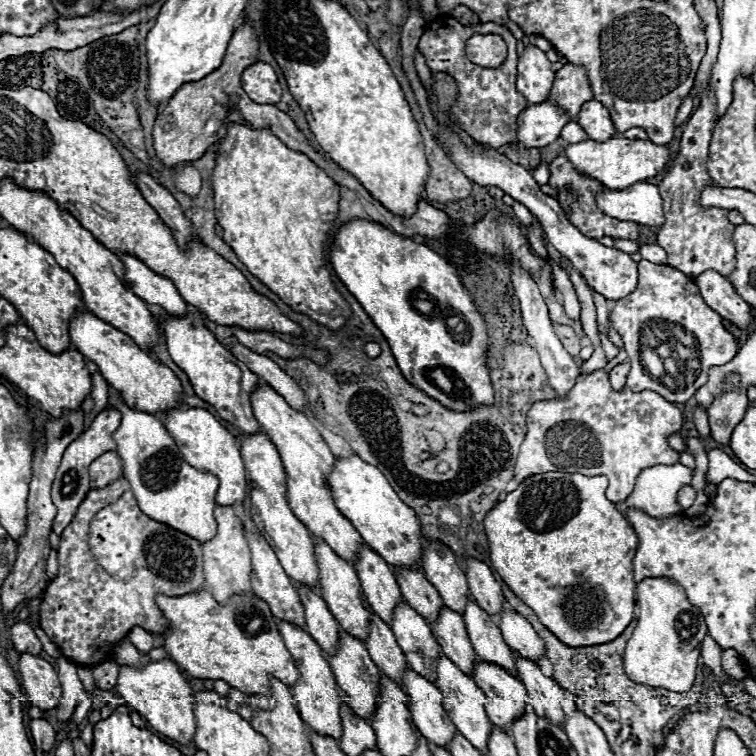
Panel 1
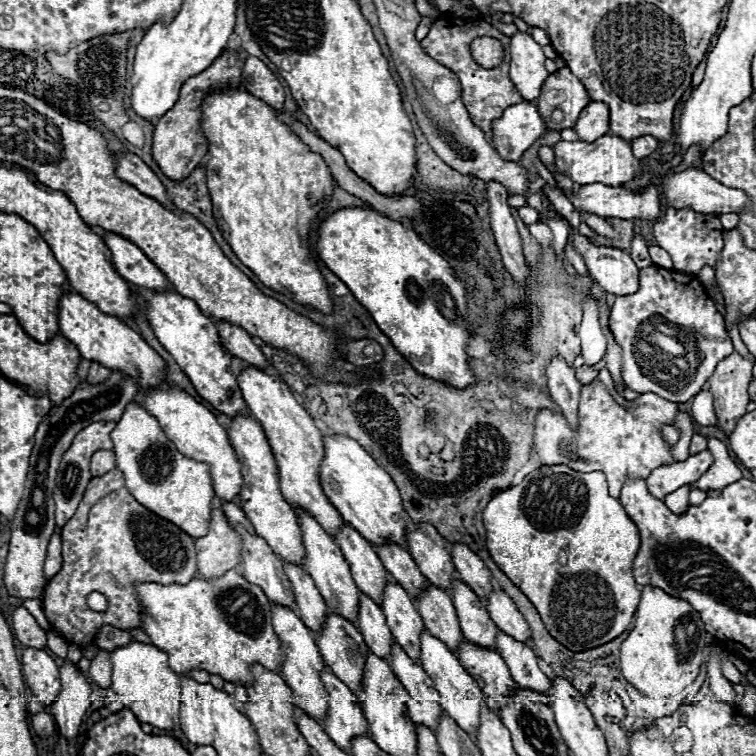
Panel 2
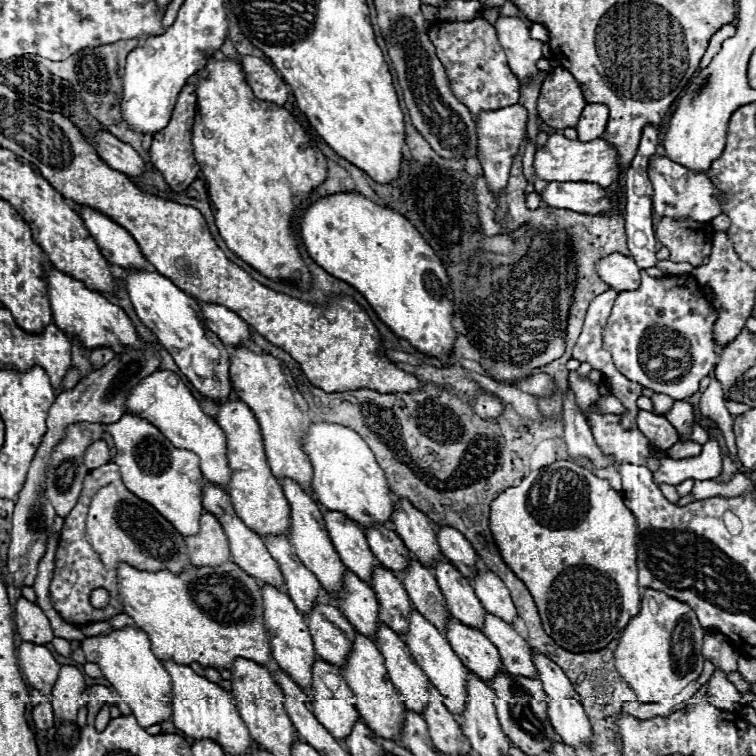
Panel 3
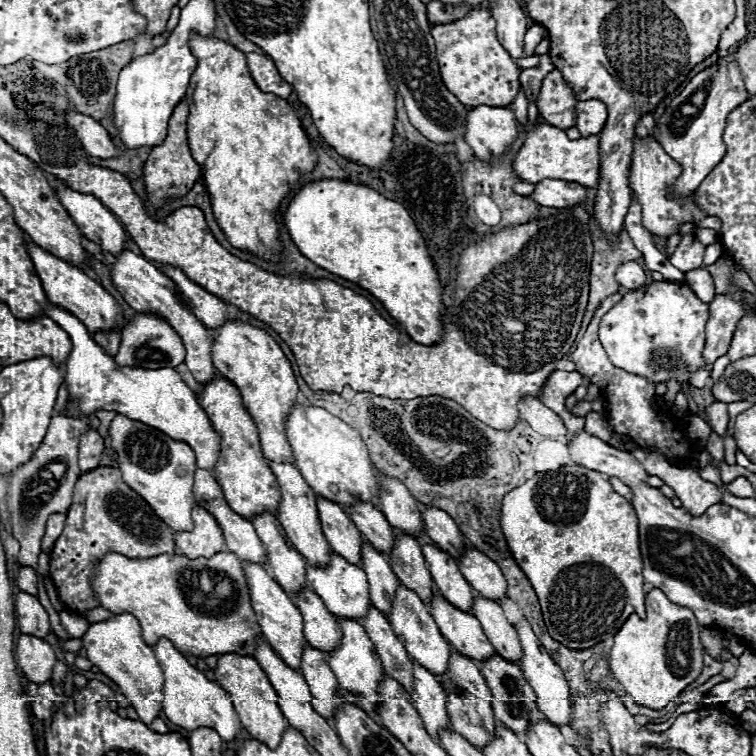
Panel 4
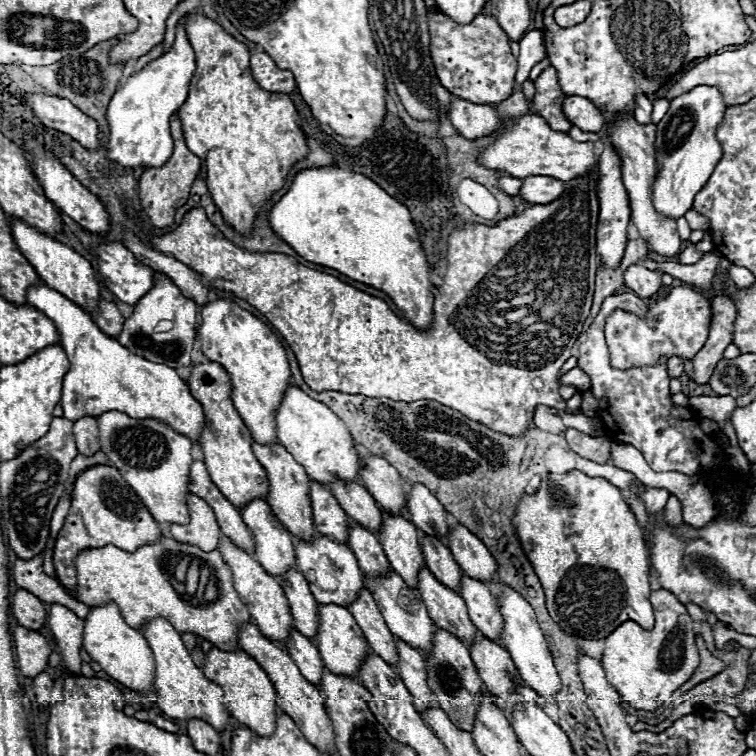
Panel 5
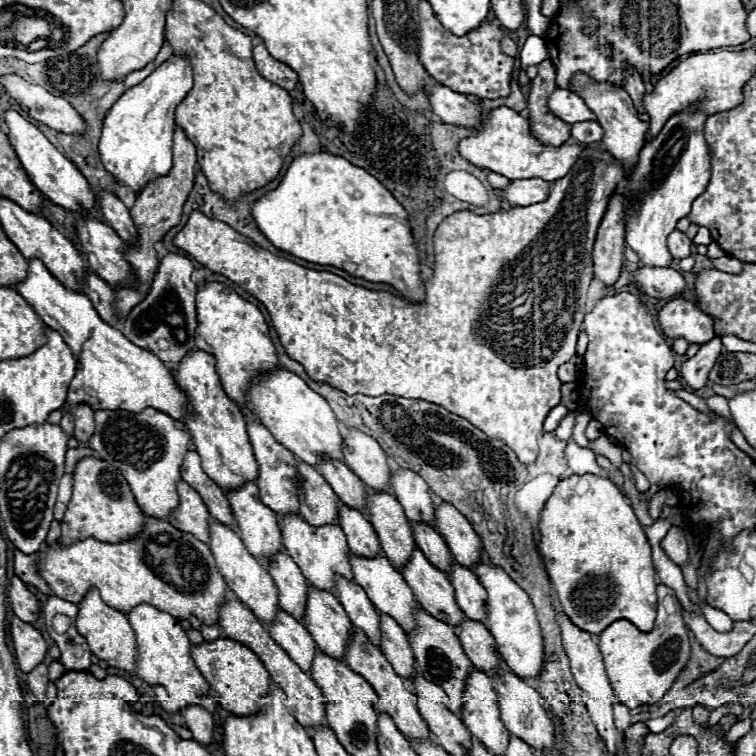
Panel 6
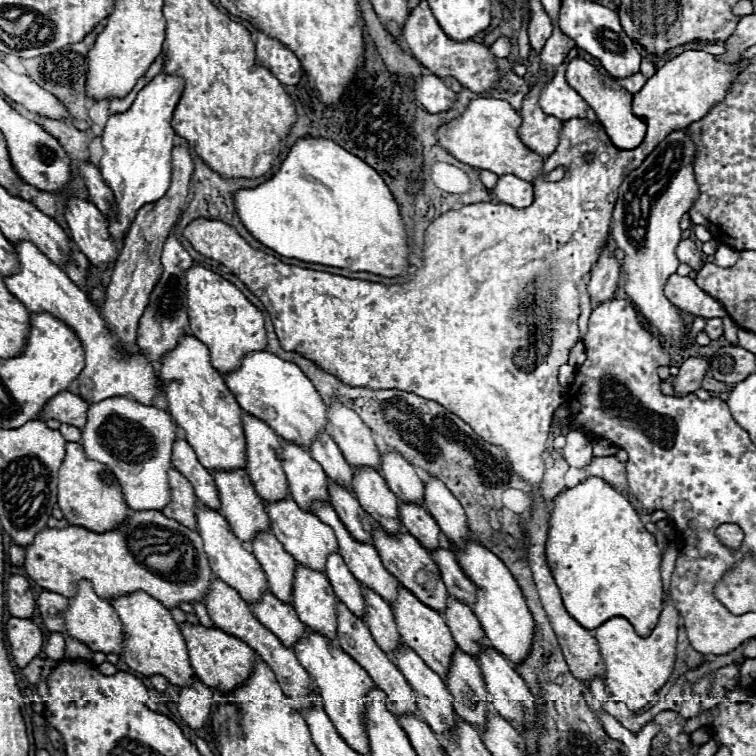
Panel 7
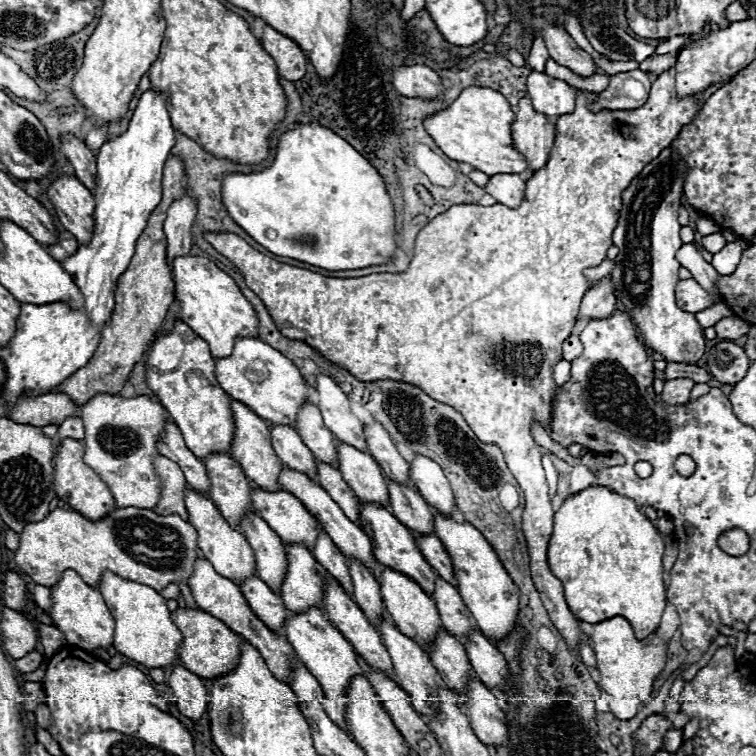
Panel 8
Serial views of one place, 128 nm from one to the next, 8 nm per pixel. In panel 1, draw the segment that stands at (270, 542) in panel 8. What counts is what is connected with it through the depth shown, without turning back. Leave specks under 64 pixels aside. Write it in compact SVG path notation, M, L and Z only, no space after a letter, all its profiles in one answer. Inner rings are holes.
M340 632L340 648L338 648L338 652L334 656L326 656L326 658L328 658L328 662L330 662L332 670L334 670L338 686L348 696L350 708L356 712L356 716L360 716L364 720L370 720L374 716L376 704L380 700L380 670L372 662L364 642L356 640L354 636L350 636L346 632Z

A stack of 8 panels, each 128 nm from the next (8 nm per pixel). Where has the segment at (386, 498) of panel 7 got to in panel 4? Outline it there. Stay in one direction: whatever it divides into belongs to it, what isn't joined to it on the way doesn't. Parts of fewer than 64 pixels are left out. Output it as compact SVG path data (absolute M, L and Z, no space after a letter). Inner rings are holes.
M396 534L396 544L388 560L398 580L408 590L414 590L420 596L420 600L424 600L424 604L428 606L436 596L436 590L432 586L432 576L426 568L418 540L408 534Z

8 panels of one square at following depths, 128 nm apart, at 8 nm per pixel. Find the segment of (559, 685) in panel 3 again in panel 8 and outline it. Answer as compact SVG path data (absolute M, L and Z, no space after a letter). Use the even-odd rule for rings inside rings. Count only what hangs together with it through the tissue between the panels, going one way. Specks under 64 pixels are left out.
M434 512L434 528L436 536L442 540L444 548L448 550L452 564L454 564L454 576L458 580L458 592L464 598L464 604L476 618L480 630L490 640L504 640L518 622L518 588L500 564L496 552L492 546L484 540L484 536L468 522L456 522L452 518L446 518L438 512Z

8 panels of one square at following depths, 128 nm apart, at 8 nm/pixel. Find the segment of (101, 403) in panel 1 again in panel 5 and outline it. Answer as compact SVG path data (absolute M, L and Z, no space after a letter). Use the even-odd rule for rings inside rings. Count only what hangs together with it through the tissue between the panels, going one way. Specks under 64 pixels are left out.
M102 300L100 306L98 306L98 312L94 314L94 322L96 322L96 326L98 326L104 334L108 334L108 336L112 336L112 338L118 338L118 336L120 336L120 328L122 328L122 324L124 324L124 318L122 318L122 314L118 312L118 308L114 306L114 302Z

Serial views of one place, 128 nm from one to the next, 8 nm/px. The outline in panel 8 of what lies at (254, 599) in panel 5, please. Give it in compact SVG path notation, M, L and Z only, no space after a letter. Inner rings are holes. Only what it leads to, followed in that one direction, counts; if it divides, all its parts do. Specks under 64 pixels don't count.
M186 490L186 508L190 514L188 522L198 532L198 546L202 550L202 556L214 566L214 570L220 576L224 576L232 582L240 582L240 580L246 580L248 576L256 576L254 550L250 548L250 544L246 542L246 538L240 532L236 532L228 526L228 522L222 518L218 508L212 504L212 500L208 500L204 494L198 494L196 490Z

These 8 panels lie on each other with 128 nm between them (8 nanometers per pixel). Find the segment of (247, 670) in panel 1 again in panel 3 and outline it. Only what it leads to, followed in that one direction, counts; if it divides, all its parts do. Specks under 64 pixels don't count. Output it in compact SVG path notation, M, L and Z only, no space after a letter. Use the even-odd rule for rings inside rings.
M234 562L222 566L192 566L182 574L172 572L144 572L128 564L118 566L118 588L124 606L124 614L132 616L134 622L150 636L152 650L160 660L176 660L176 664L198 662L208 668L230 670L236 658L248 658L258 664L268 664L272 658L270 640L264 628L264 606L260 582L248 576Z

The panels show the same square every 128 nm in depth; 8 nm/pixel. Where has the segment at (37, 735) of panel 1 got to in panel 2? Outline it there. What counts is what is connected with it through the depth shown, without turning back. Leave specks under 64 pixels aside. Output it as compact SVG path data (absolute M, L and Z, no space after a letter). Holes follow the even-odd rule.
M40 712L36 716L31 717L31 726L34 728L34 732L40 736L40 738L48 738L54 734L56 726L54 726L54 718L48 714L48 712Z

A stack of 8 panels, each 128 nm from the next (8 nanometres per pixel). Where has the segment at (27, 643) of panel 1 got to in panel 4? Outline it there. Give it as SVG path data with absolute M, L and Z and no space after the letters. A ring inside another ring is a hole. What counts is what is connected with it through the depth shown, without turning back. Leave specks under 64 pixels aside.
M20 592L16 596L16 616L18 616L18 628L22 634L30 634L36 638L44 638L50 634L50 620L48 612L42 608L38 598Z

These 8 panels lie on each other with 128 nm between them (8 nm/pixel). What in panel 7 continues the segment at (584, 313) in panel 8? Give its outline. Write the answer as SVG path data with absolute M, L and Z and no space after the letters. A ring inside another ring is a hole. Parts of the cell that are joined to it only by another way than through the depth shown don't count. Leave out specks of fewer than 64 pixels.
M608 236L606 246L600 250L598 260L592 266L592 278L588 282L588 294L598 300L598 304L612 300L614 292L618 288L618 274L620 274L620 264L614 258L614 240Z

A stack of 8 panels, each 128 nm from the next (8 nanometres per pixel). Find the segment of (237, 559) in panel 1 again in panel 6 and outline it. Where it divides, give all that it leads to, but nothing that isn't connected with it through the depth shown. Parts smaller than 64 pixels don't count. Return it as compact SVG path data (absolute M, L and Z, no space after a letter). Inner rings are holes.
M178 482L178 494L180 506L170 514L168 522L174 528L180 528L182 532L196 536L204 544L210 544L210 524L214 522L214 518L210 516L200 494L186 482Z

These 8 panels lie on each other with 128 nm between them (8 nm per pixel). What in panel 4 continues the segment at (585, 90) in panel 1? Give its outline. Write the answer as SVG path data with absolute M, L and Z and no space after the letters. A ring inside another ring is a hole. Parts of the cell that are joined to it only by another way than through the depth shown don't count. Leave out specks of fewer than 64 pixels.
M552 70L542 82L536 106L548 124L566 130L576 124L576 102L578 98L566 84L564 76L558 70Z

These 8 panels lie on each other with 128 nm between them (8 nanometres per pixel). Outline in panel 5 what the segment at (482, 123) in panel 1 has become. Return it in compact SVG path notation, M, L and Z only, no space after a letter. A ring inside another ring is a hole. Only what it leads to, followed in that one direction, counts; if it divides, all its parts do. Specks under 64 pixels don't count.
M428 12L428 30L430 56L446 90L474 104L500 104L512 94L516 58L510 52L508 36L492 16L478 14L470 24L456 24L440 12Z

